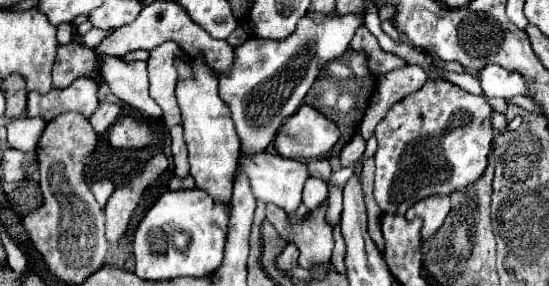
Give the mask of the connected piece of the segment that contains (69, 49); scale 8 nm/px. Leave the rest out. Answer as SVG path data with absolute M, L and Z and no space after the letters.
M74 42L58 46L58 56L52 68L54 88L66 88L76 78L92 78L102 84L100 76L100 56L92 48L78 46Z

